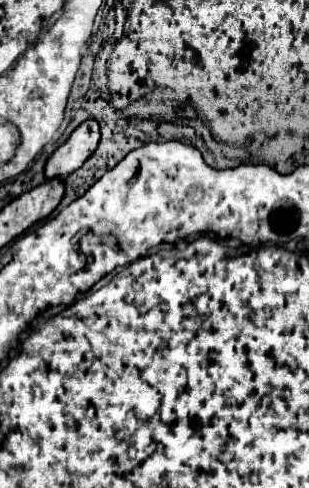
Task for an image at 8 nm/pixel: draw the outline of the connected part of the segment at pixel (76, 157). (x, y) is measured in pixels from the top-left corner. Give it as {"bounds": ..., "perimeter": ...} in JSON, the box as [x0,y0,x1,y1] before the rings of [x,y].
{"bounds":[45,120,99,180],"perimeter":[[[85,120],[73,130],[69,140],[49,156],[45,164],[45,176],[49,180],[65,178],[71,172],[79,170],[81,164],[95,152],[97,144],[99,144],[99,126],[95,120]]]}

